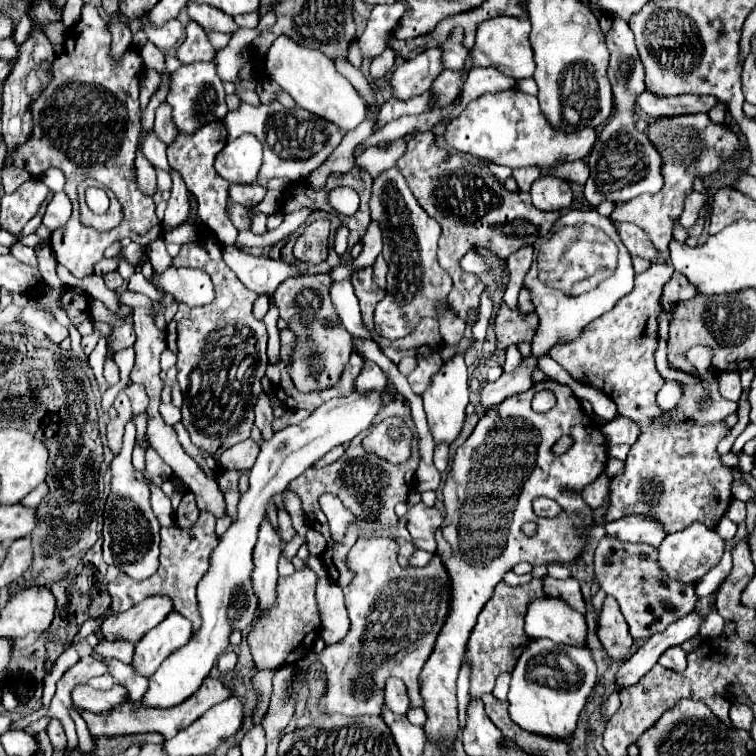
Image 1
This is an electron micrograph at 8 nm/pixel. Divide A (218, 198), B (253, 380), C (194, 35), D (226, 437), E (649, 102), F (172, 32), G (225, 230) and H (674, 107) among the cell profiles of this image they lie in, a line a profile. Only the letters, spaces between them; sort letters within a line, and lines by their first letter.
A G
B D
C
E H
F

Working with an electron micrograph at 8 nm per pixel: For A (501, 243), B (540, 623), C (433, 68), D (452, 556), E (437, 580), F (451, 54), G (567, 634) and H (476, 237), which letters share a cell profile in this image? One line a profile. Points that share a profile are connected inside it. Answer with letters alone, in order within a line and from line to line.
A H
B G
C
D
E
F

